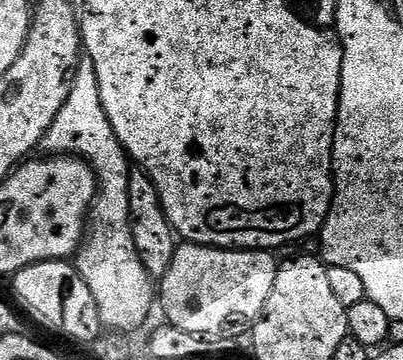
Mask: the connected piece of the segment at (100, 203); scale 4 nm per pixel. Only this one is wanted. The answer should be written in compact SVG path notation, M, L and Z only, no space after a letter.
M80 60L79 68L75 70L73 87L69 91L69 99L65 99L61 111L57 111L57 119L53 119L49 131L43 136L42 148L47 149L46 152L51 155L80 157L95 172L97 192L95 204L92 205L89 214L90 228L86 230L83 244L75 254L73 264L81 279L89 283L89 291L93 291L93 300L97 303L97 311L101 315L104 330L124 335L134 334L134 329L141 328L150 319L151 308L156 308L157 285L149 275L149 271L145 271L145 263L141 263L141 255L137 255L137 247L133 243L129 211L129 179L133 165L109 123L109 115L105 115L97 75L91 61Z

